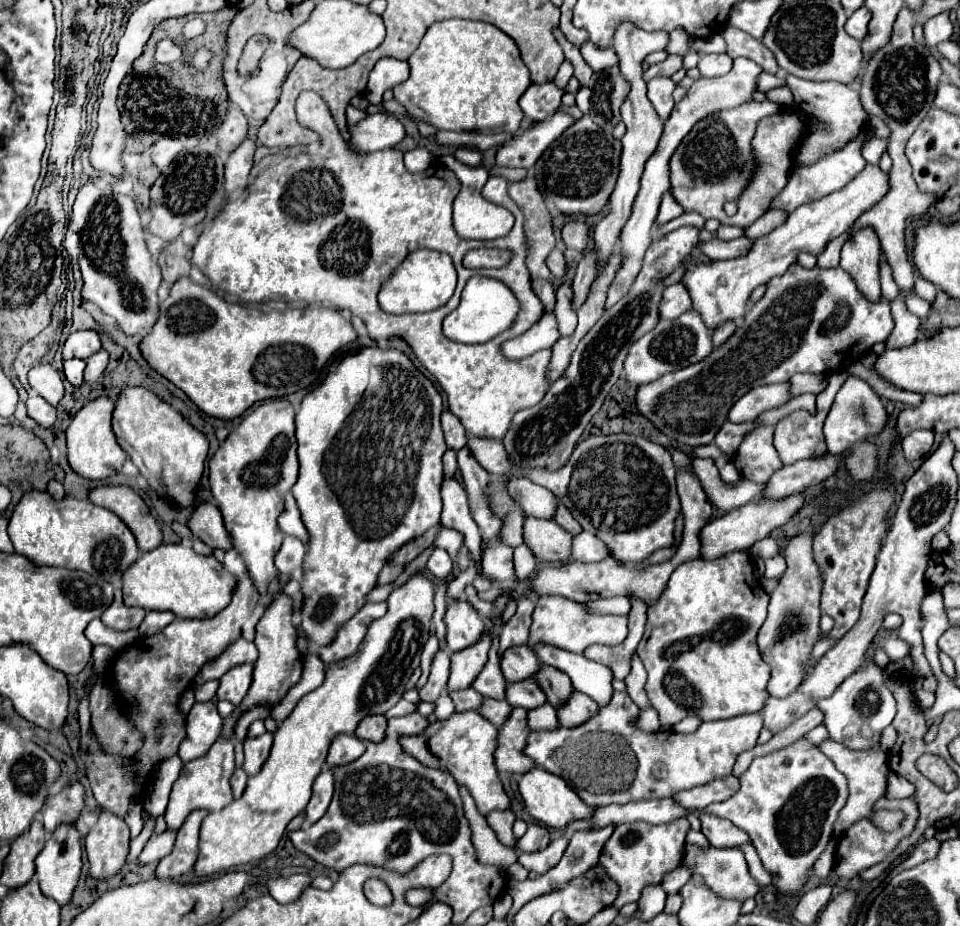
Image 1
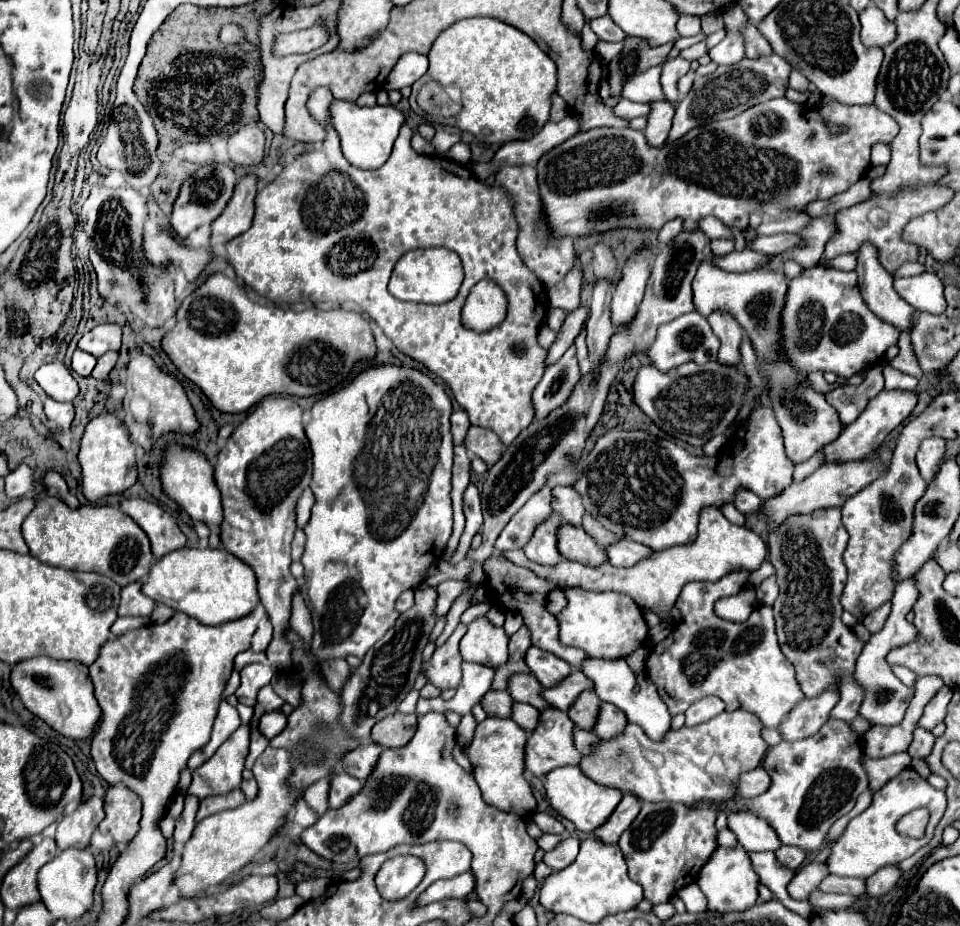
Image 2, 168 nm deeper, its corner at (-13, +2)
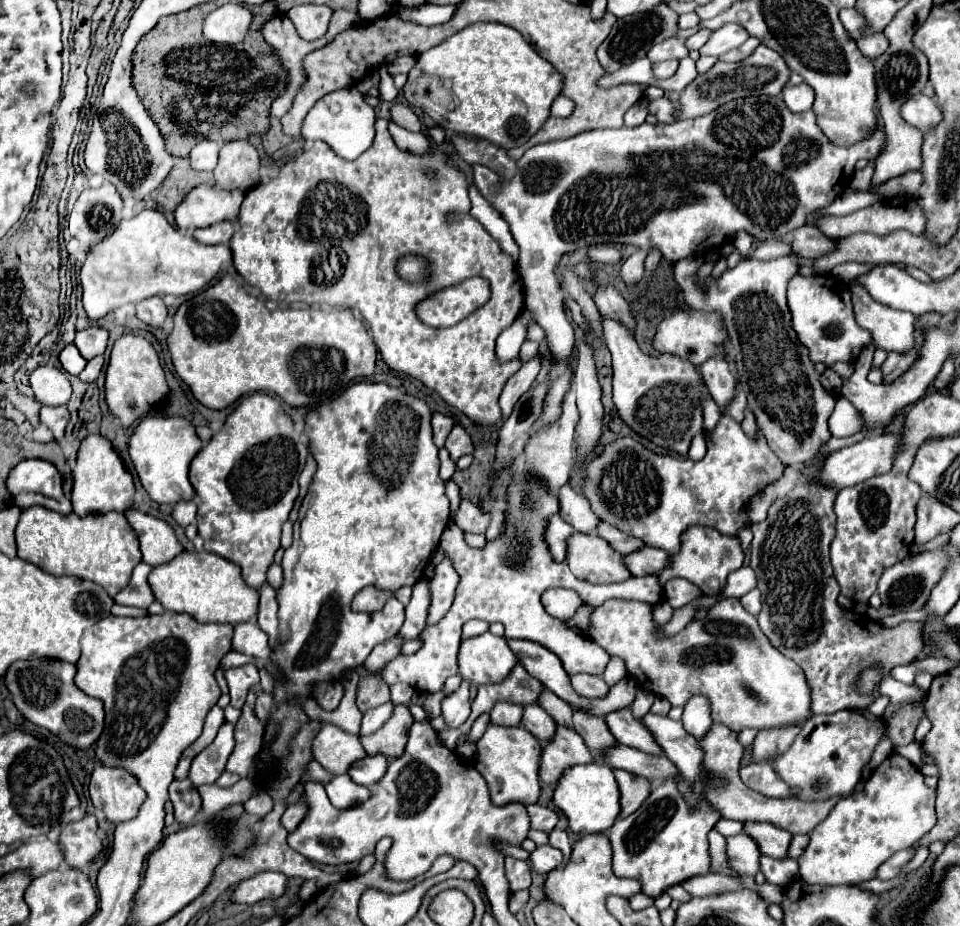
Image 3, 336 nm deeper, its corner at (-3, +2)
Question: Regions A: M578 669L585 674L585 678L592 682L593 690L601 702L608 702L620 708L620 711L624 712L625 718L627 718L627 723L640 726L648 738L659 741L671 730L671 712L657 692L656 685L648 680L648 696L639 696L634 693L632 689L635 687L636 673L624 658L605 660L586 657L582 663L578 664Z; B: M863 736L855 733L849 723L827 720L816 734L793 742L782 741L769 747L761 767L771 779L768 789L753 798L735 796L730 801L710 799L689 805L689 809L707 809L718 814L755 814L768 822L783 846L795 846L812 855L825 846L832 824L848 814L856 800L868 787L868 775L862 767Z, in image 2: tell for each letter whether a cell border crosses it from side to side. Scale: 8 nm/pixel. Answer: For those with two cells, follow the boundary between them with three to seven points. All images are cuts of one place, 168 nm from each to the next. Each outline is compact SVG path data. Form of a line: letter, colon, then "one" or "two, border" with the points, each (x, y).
A: one
B: one

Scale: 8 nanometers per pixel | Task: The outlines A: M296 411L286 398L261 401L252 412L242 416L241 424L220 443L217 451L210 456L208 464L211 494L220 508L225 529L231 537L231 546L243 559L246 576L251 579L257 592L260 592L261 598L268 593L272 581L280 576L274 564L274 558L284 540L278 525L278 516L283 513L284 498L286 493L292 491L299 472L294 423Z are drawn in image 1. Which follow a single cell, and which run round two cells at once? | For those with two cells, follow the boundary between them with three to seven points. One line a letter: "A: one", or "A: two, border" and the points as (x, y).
A: one

